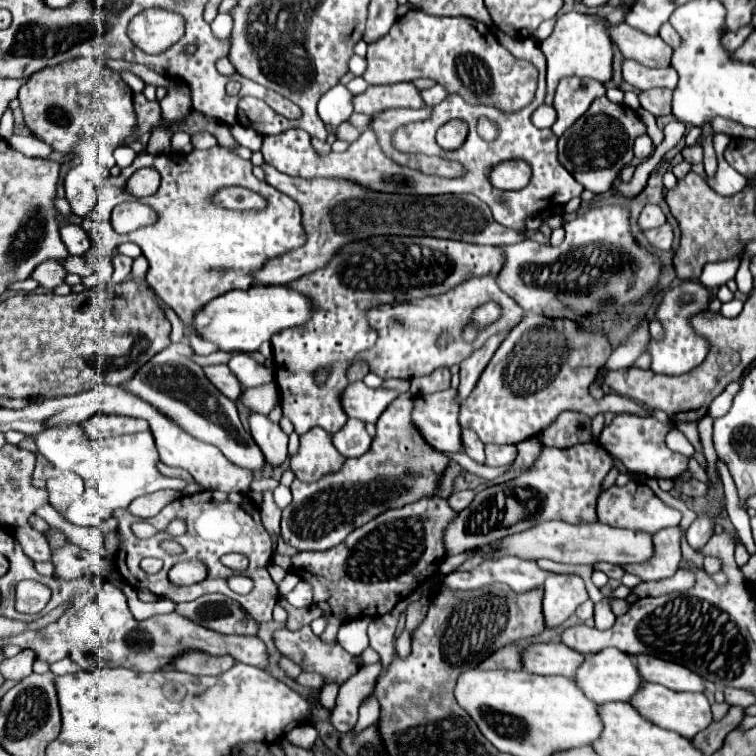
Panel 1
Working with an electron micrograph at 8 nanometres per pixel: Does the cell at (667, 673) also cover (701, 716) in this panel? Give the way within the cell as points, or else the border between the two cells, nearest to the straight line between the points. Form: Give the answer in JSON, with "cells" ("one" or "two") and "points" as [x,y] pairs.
{"cells":"two","points":[[643,682],[657,683],[663,685],[664,687],[669,687],[670,689],[672,689],[672,691],[690,693],[706,692]]}

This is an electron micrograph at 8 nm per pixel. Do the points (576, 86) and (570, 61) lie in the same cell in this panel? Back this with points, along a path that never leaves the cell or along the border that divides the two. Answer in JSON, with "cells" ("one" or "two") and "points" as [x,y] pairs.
{"cells":"two","points":[[553,106],[553,98],[555,97],[557,86],[567,76],[593,77],[604,84]]}

